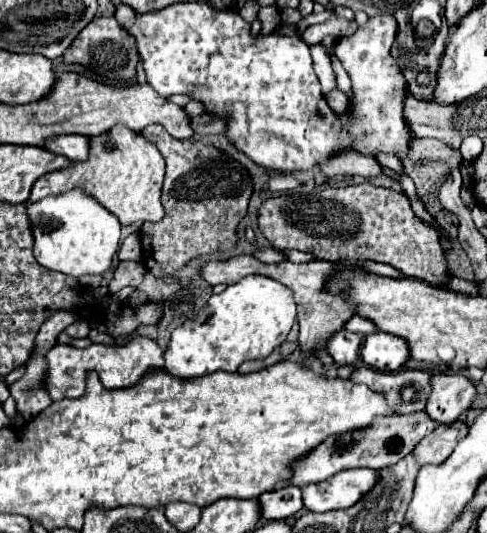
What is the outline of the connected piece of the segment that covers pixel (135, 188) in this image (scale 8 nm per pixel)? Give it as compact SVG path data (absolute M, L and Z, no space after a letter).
M117 124L115 128L89 138L91 152L83 162L71 162L69 168L55 170L51 174L43 174L31 190L29 200L35 202L43 196L63 194L71 188L83 188L89 192L101 206L117 216L117 220L127 226L135 222L159 222L163 218L161 206L161 184L165 174L165 160L157 146L145 140L139 132Z

